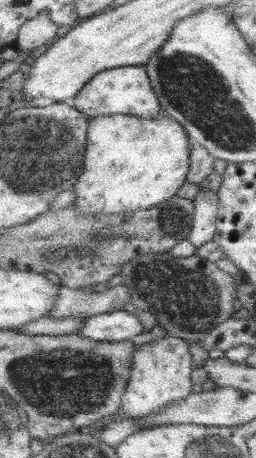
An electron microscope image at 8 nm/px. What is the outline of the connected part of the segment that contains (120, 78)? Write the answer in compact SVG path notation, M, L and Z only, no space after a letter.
M145 66L116 67L97 76L75 98L75 107L93 120L102 115L134 115L144 119L156 119L163 112L159 95Z

